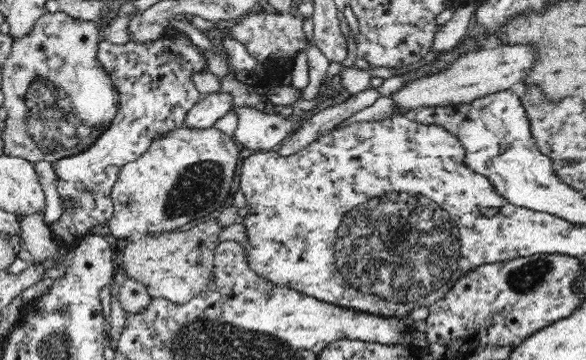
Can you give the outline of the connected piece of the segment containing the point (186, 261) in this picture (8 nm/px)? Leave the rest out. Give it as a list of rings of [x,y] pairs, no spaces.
[[[211,218],[187,231],[171,231],[130,239],[127,247],[123,249],[123,255],[121,255],[122,269],[125,270],[128,277],[140,281],[147,288],[147,292],[152,298],[163,298],[179,305],[187,303],[193,296],[205,291],[212,282],[215,250],[220,243],[218,240],[219,233],[223,230],[217,221],[217,218]]]

